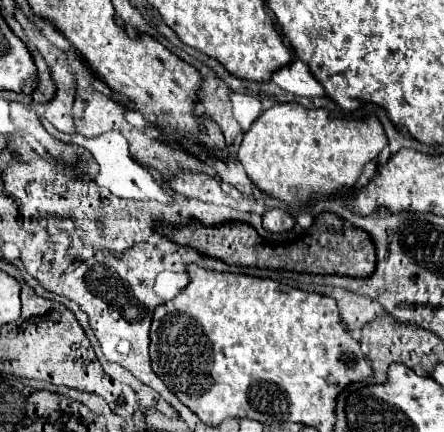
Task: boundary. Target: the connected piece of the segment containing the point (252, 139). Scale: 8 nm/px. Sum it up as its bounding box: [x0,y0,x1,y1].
[237,103,387,207]

